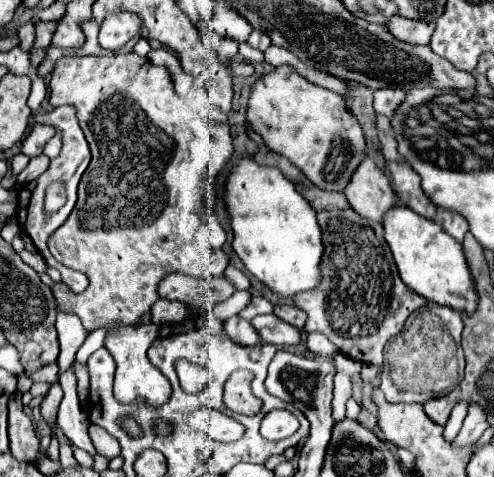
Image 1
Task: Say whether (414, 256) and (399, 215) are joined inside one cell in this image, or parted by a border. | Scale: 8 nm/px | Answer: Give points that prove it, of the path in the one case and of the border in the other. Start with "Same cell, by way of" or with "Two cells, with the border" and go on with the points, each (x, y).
Same cell, by way of (410, 237)

